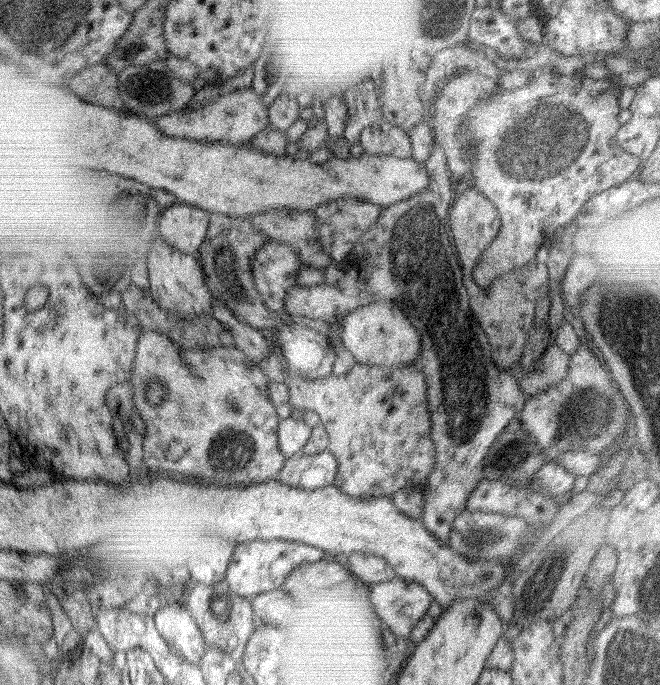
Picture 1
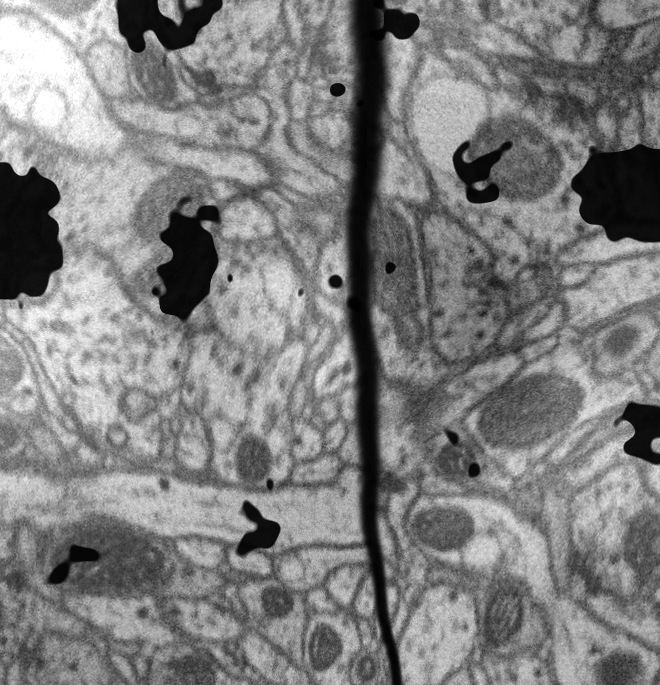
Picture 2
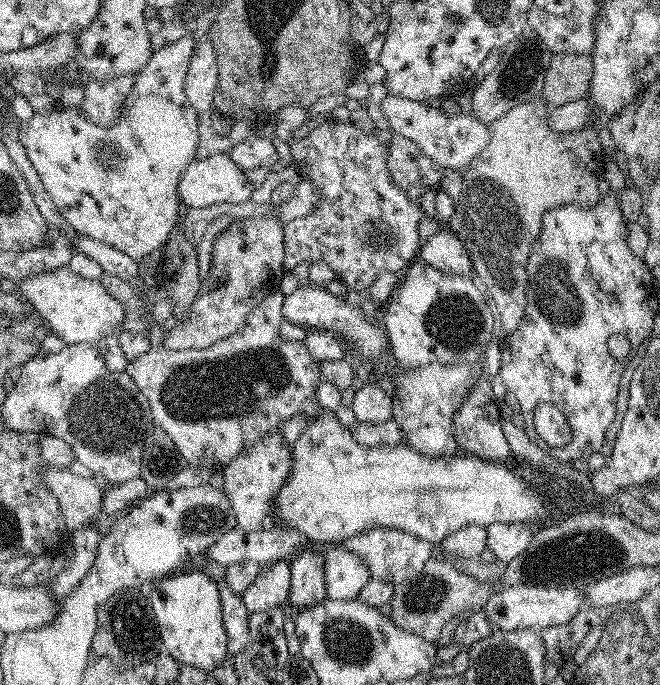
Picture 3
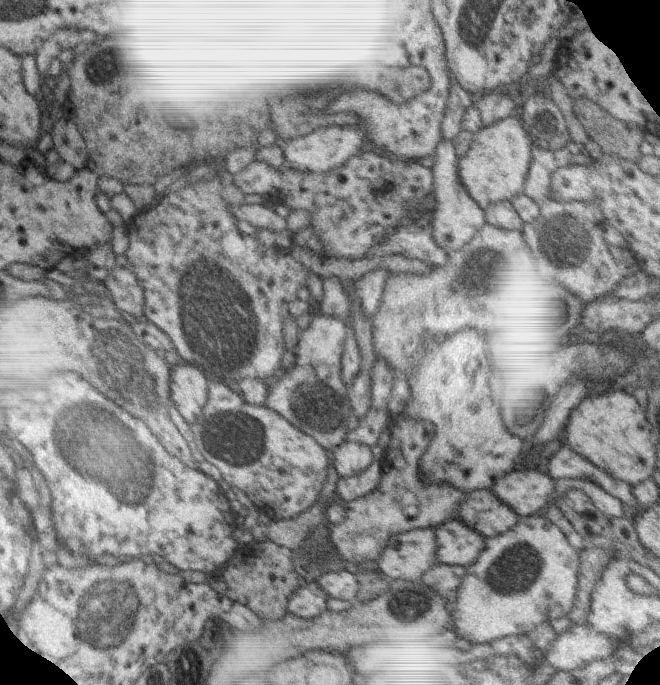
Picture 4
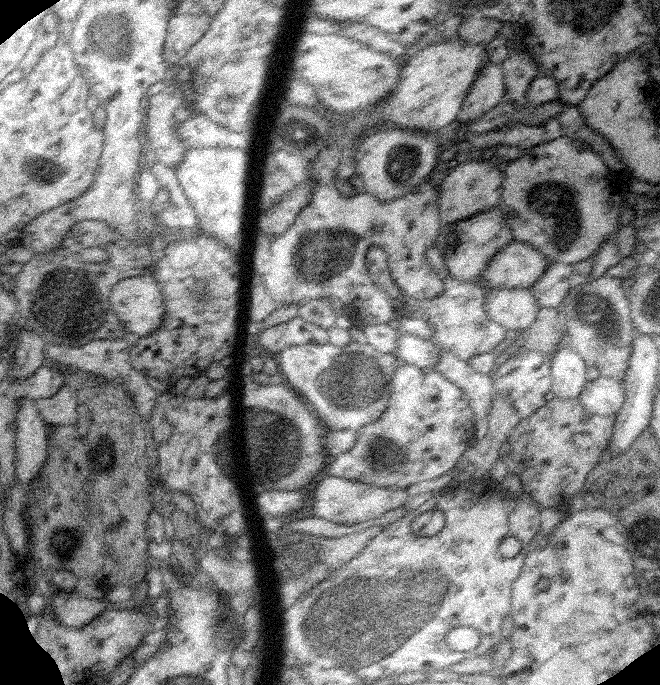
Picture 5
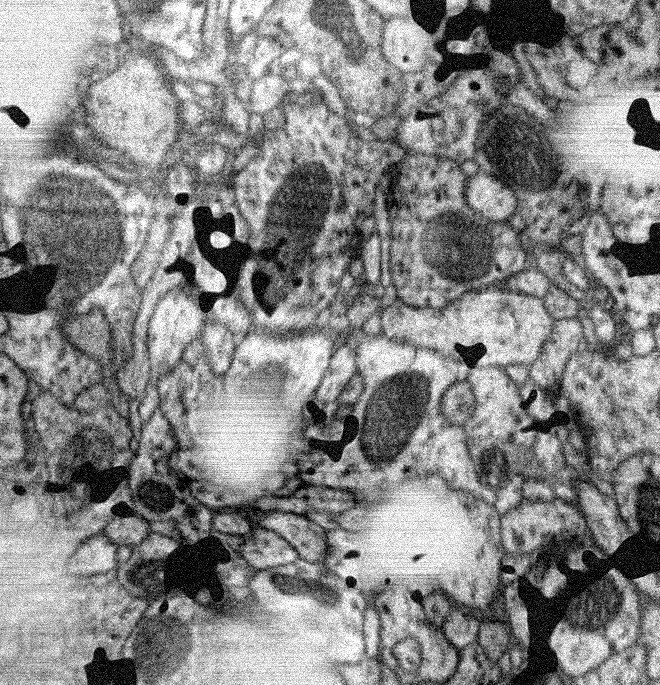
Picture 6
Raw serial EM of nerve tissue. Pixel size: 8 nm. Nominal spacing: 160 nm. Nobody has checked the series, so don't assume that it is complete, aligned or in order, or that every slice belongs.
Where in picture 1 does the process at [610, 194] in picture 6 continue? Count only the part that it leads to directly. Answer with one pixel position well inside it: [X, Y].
[652, 106]

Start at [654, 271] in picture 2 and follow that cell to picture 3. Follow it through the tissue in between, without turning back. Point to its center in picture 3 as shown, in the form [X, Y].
[82, 310]

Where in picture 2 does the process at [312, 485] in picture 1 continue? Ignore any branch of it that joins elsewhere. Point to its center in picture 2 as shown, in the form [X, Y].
[325, 469]

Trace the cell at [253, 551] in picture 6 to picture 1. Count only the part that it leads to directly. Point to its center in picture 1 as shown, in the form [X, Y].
[324, 581]

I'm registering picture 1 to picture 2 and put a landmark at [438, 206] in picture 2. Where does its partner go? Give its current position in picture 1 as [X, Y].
[466, 200]

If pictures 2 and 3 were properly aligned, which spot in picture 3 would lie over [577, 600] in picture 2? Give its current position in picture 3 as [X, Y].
[61, 588]

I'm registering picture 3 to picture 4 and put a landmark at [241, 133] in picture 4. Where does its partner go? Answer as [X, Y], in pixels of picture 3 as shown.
[232, 122]

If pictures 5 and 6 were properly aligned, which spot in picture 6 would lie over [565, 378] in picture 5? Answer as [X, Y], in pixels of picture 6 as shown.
[144, 527]

